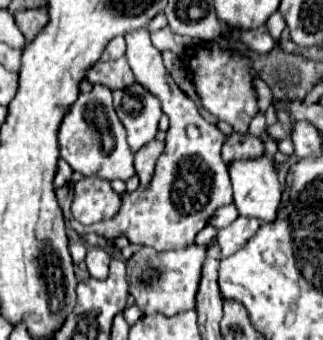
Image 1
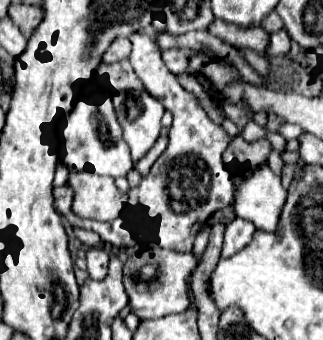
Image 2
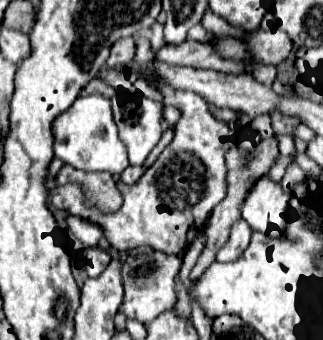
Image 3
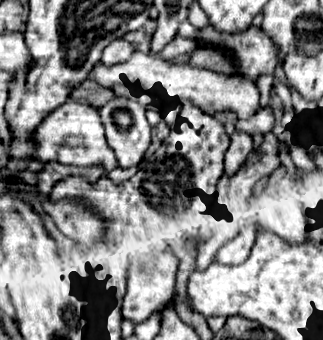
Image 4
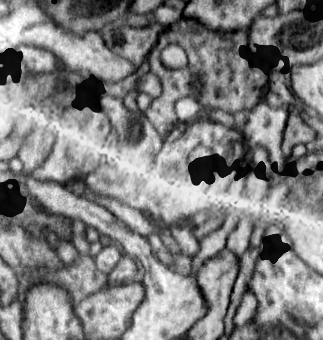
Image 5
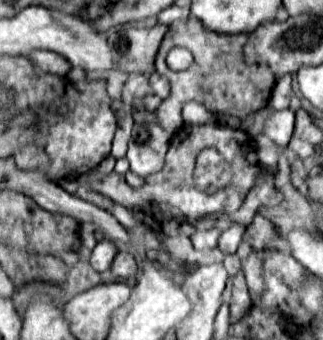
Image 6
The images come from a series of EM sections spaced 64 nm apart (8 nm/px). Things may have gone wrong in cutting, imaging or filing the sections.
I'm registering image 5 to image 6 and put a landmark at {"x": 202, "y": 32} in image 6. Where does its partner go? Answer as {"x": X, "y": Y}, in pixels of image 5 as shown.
{"x": 195, "y": 30}

